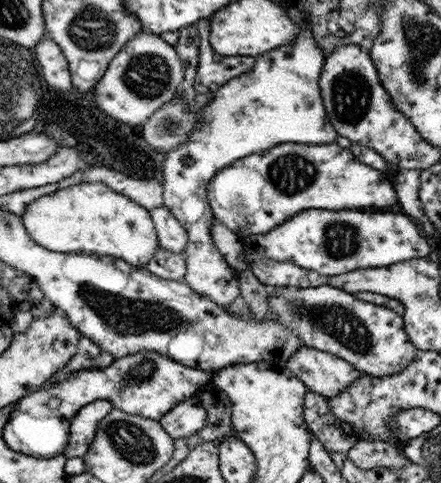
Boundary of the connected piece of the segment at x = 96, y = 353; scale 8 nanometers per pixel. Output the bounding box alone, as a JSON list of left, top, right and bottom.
[55,338,114,381]

